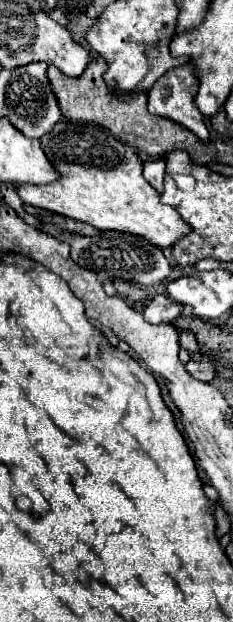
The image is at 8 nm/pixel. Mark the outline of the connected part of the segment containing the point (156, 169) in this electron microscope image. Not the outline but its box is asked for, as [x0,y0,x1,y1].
[144,160,166,192]

